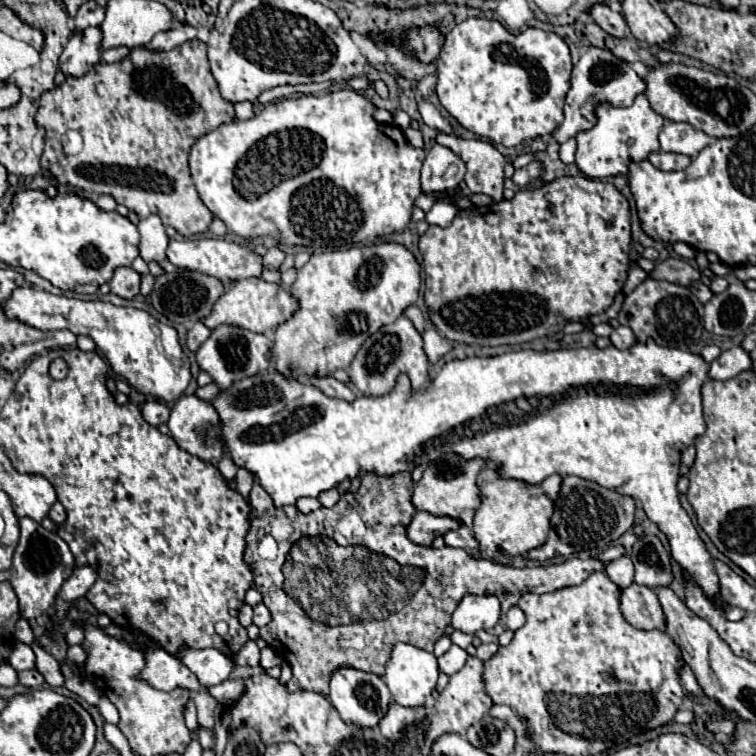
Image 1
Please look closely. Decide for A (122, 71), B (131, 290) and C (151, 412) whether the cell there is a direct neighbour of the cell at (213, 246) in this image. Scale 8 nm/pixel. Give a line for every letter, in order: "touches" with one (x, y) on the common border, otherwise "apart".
A: touches (193, 236)
B: apart
C: apart

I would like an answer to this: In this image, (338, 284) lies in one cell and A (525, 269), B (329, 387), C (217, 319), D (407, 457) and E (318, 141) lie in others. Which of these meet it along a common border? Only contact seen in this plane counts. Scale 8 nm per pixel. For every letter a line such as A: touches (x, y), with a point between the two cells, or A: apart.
A: touches (422, 269)
B: touches (318, 373)
C: touches (294, 310)
D: touches (288, 374)
E: touches (346, 245)

